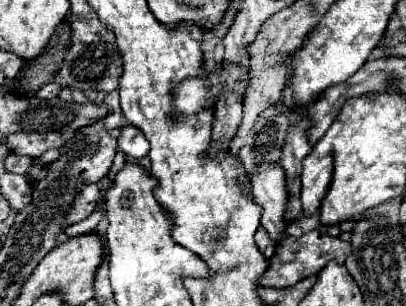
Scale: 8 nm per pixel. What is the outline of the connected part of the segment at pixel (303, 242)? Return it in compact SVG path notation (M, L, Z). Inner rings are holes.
M312 230L298 238L286 234L286 240L282 240L282 244L278 244L274 256L270 258L270 268L266 270L266 276L262 276L262 286L272 286L272 288L294 286L296 282L304 280L306 276L318 274L330 260L344 264L348 254L350 254L348 242L342 242L340 238L332 238L330 234L320 236L320 230Z

